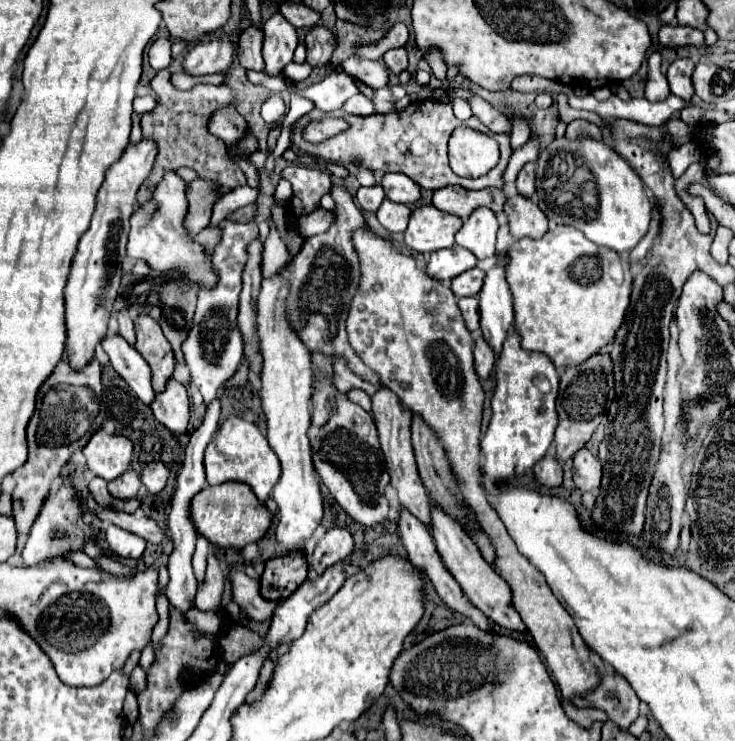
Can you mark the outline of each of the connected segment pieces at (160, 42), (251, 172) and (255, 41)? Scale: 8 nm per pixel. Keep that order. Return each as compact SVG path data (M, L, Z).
M159 37L157 41L151 43L151 47L149 47L149 51L147 51L147 57L149 57L149 65L151 65L155 71L167 69L169 63L171 63L171 41Z
M241 159L239 167L243 169L243 173L247 177L247 185L249 187L259 187L259 173L257 173L257 169L251 163L247 163L247 159Z
M255 25L247 27L239 35L239 45L237 45L237 57L239 63L245 69L253 71L263 71L263 57L261 57L261 41L263 41L263 31Z

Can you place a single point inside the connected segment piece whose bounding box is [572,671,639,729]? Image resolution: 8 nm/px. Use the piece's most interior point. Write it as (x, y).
(615, 696)

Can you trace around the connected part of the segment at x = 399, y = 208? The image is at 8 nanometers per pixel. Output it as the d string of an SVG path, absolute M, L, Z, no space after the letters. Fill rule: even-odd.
M385 199L377 209L377 219L389 233L403 233L407 229L409 215L411 215L411 209L407 205L393 203L389 199Z

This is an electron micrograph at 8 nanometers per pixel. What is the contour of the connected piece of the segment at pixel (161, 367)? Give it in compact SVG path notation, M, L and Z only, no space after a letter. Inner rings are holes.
M139 315L135 319L135 329L137 329L135 349L143 355L143 359L151 367L153 389L161 391L165 387L167 379L171 377L173 365L175 365L175 357L173 357L171 345L163 337L161 327L149 315Z

